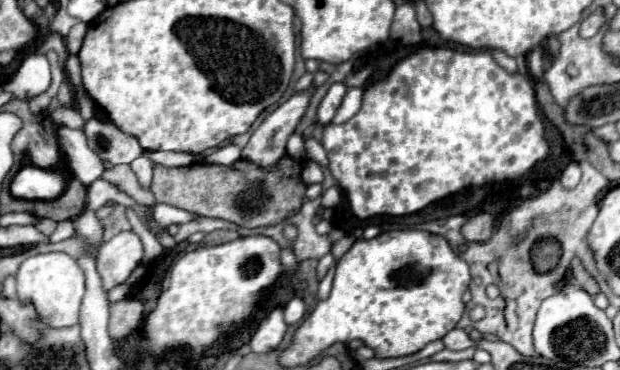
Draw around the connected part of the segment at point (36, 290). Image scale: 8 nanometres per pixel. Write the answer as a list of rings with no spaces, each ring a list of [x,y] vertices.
[[[63,252],[37,254],[27,258],[17,270],[17,296],[27,298],[49,328],[67,328],[77,324],[81,298],[85,292],[85,278],[75,258]]]

